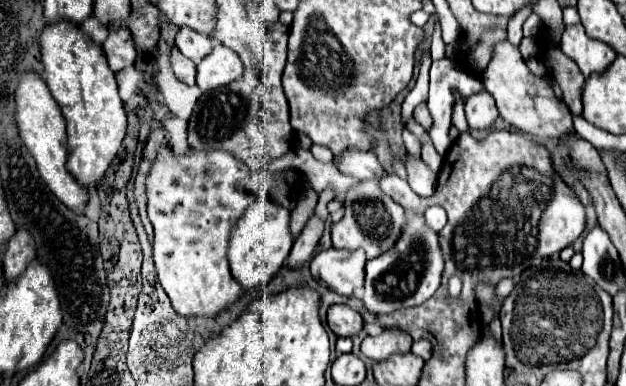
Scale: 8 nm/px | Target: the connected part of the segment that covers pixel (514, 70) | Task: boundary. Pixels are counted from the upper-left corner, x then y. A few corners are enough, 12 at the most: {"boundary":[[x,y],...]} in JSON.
{"boundary":[[494,45],[480,81],[518,131],[558,141],[568,107],[518,47]]}

